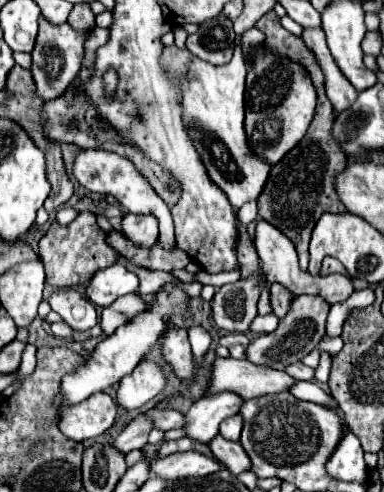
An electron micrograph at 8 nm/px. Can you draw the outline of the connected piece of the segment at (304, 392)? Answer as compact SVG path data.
M295 382L289 392L297 398L297 400L307 400L307 402L317 402L317 404L325 404L329 408L337 408L335 400L331 396L327 396L315 382Z

